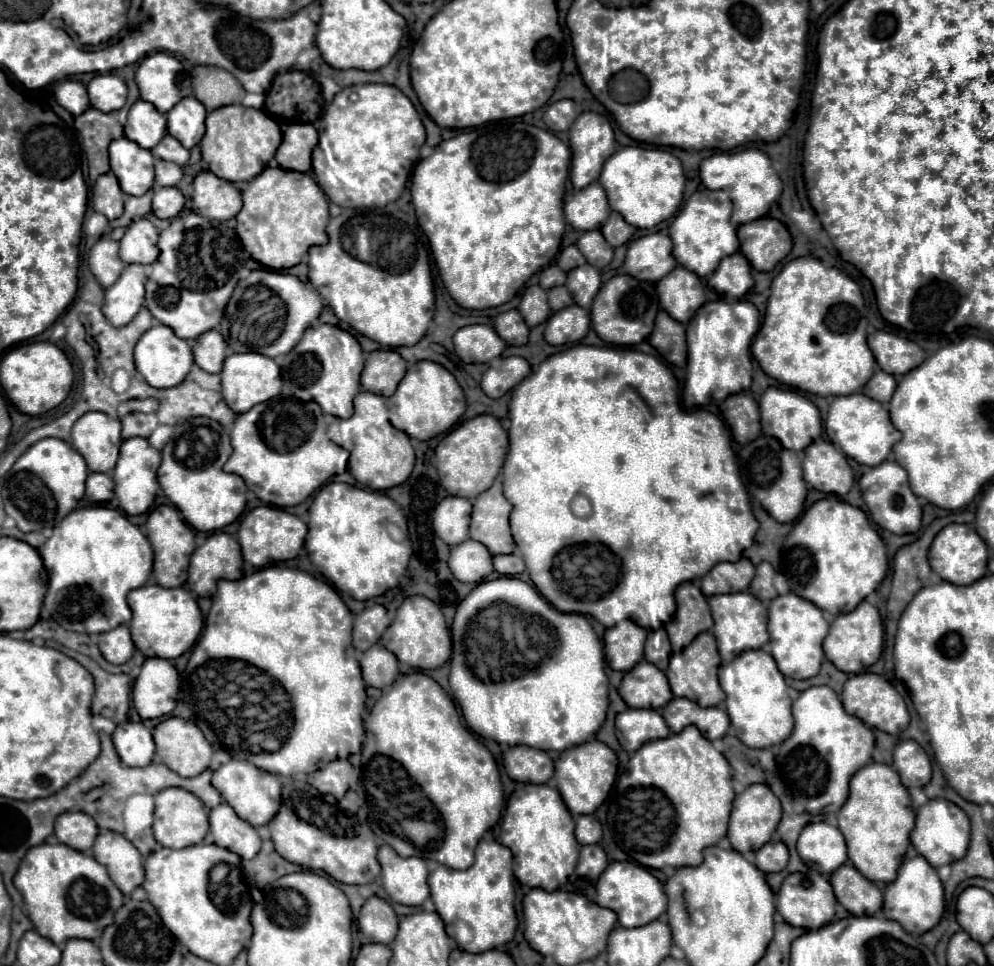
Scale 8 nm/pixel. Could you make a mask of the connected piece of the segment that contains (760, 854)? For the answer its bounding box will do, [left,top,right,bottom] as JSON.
[755,840,789,874]

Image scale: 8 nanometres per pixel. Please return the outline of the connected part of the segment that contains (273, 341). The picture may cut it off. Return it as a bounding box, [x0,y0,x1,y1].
[225,270,321,358]

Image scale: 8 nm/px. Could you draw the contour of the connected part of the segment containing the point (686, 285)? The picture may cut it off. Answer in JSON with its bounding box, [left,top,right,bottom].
[657,266,705,324]

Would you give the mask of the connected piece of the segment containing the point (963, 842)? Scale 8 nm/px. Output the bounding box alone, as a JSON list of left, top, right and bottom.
[911,798,971,868]

